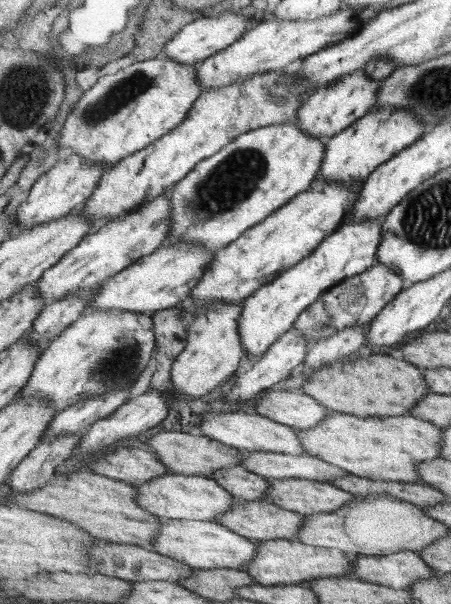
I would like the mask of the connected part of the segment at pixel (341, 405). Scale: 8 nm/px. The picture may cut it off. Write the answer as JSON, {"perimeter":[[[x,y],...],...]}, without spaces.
{"perimeter":[[[377,354],[359,357],[353,362],[344,361],[327,366],[307,376],[302,390],[329,411],[356,417],[397,417],[407,412],[429,393],[428,384],[421,377],[421,369],[401,361],[395,354]]]}

